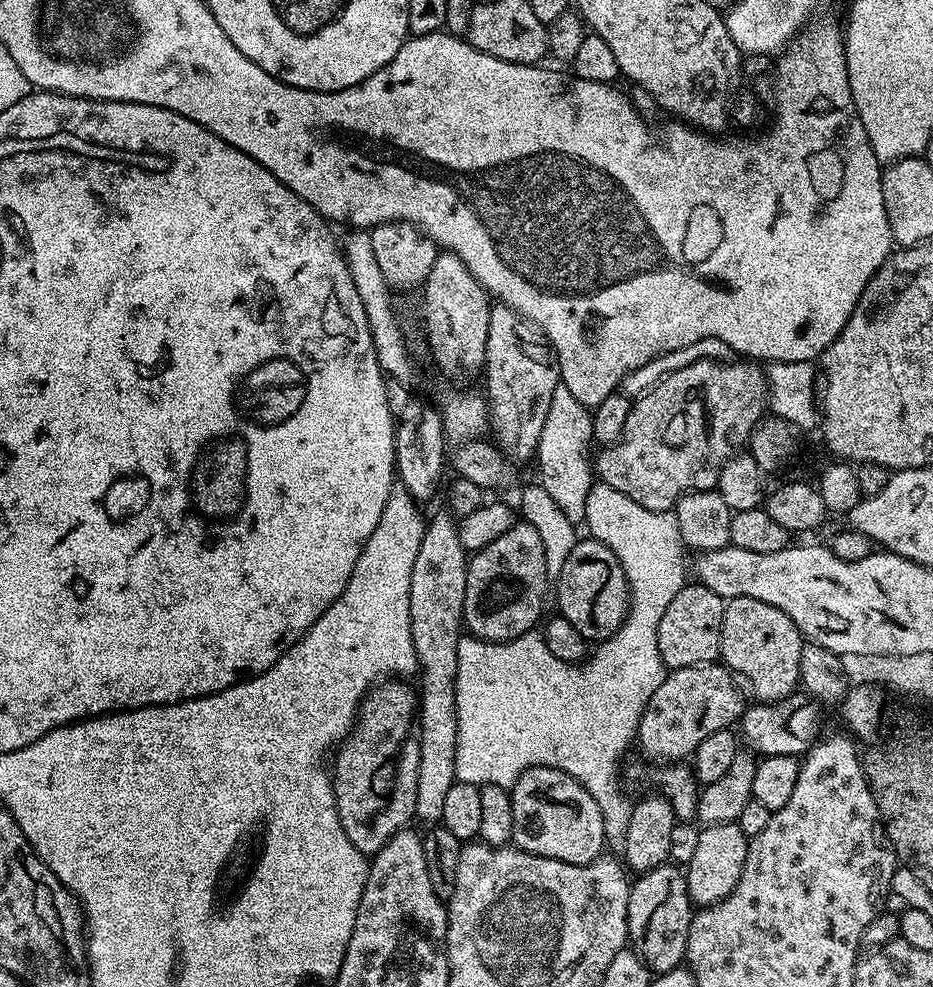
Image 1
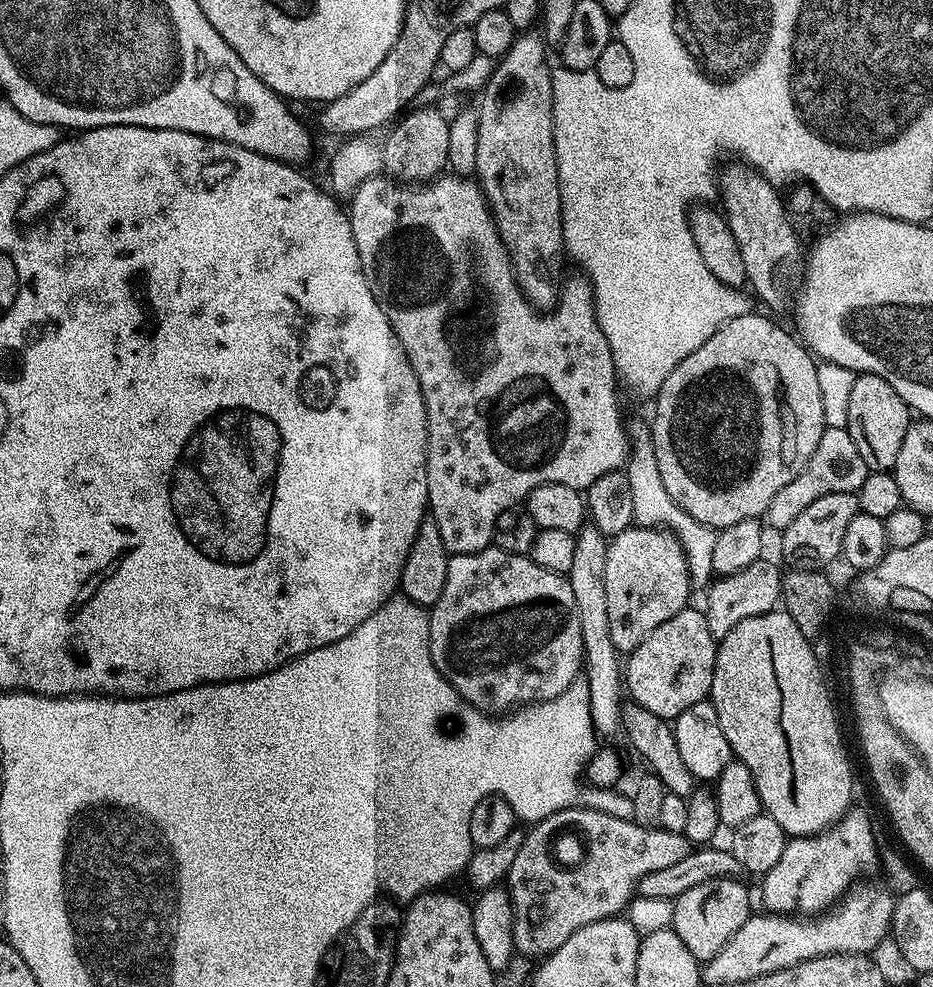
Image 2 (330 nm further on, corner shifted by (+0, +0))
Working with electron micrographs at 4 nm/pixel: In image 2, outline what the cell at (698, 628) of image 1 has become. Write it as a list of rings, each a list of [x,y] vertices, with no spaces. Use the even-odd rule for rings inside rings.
[[[689,606],[683,608],[670,622],[662,622],[646,642],[639,644],[627,657],[626,667],[622,676],[626,681],[626,692],[635,703],[642,705],[650,714],[658,714],[664,720],[675,721],[682,710],[690,710],[694,702],[709,699],[714,678],[714,662],[716,661],[717,640],[712,636],[710,626],[706,622],[703,611],[699,607]]]

